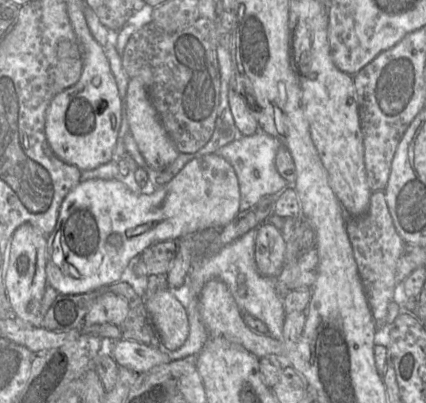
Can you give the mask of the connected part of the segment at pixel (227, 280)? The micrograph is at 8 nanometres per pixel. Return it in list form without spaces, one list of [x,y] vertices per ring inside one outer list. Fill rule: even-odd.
[[[258,227],[251,229],[243,236],[225,246],[218,253],[197,259],[187,276],[188,304],[185,307],[189,322],[189,335],[185,343],[177,350],[168,352],[171,361],[198,355],[209,338],[208,331],[203,324],[198,305],[200,293],[204,285],[211,279],[223,281],[232,293],[242,314],[250,314],[262,322],[268,328],[268,334],[276,339],[283,339],[282,330],[285,320],[283,296],[276,289],[276,278],[262,275],[257,268],[255,260],[255,239]],[[239,284],[246,286],[246,294],[238,294]]]

